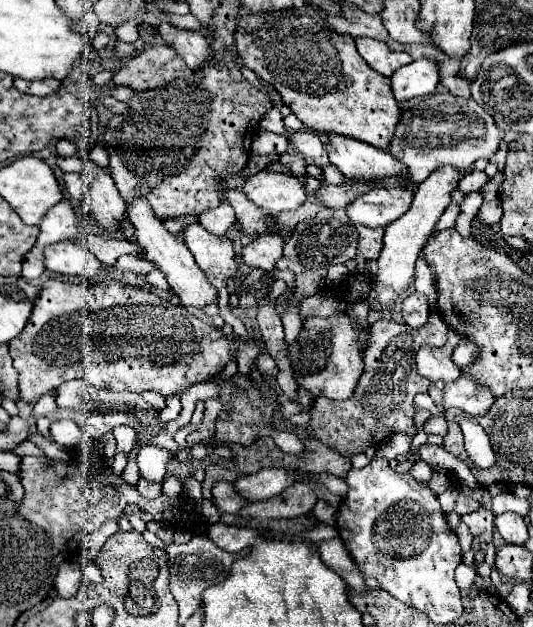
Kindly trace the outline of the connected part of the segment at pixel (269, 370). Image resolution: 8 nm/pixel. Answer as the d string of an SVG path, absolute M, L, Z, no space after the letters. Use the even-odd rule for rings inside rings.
M261 354L259 360L257 360L257 364L259 364L259 372L265 374L265 376L269 376L269 378L275 378L277 372L279 372L277 362L269 354Z

